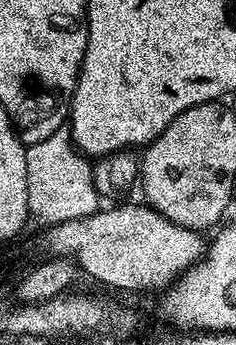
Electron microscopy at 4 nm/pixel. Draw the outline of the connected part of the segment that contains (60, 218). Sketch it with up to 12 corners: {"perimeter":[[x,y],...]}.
{"perimeter":[[60,128],[27,146],[28,215],[44,227],[101,209],[92,163]]}

